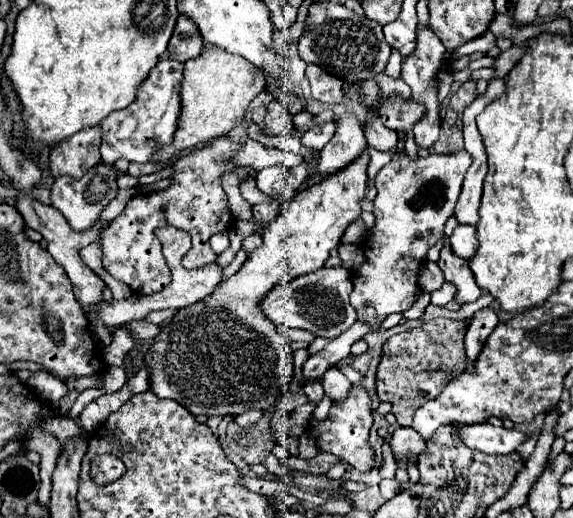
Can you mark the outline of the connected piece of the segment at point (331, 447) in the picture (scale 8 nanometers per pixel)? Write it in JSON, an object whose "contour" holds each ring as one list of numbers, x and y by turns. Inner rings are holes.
{"contour":[[354,383,348,391,348,397,340,403,334,403,328,411,326,421,316,421,310,417,308,431,316,439,316,447,322,453,332,453,344,461,348,461,354,469,358,471,372,471,376,467,374,463,374,449,368,443,368,433,372,427,372,407,370,407,370,397,362,383]]}

